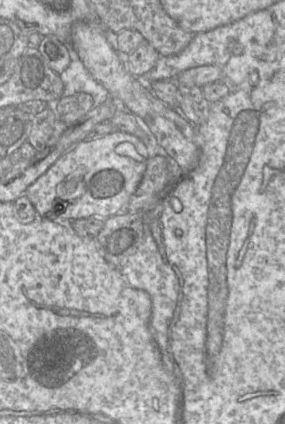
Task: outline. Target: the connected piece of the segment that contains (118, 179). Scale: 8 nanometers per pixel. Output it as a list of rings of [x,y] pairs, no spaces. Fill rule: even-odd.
[[[114,131],[95,140],[84,140],[71,147],[33,184],[25,195],[35,207],[38,218],[55,222],[72,221],[81,218],[99,217],[107,219],[125,211],[132,194],[136,191],[147,167],[149,154],[145,143],[136,136]],[[67,203],[67,207],[58,211],[57,204]]]

